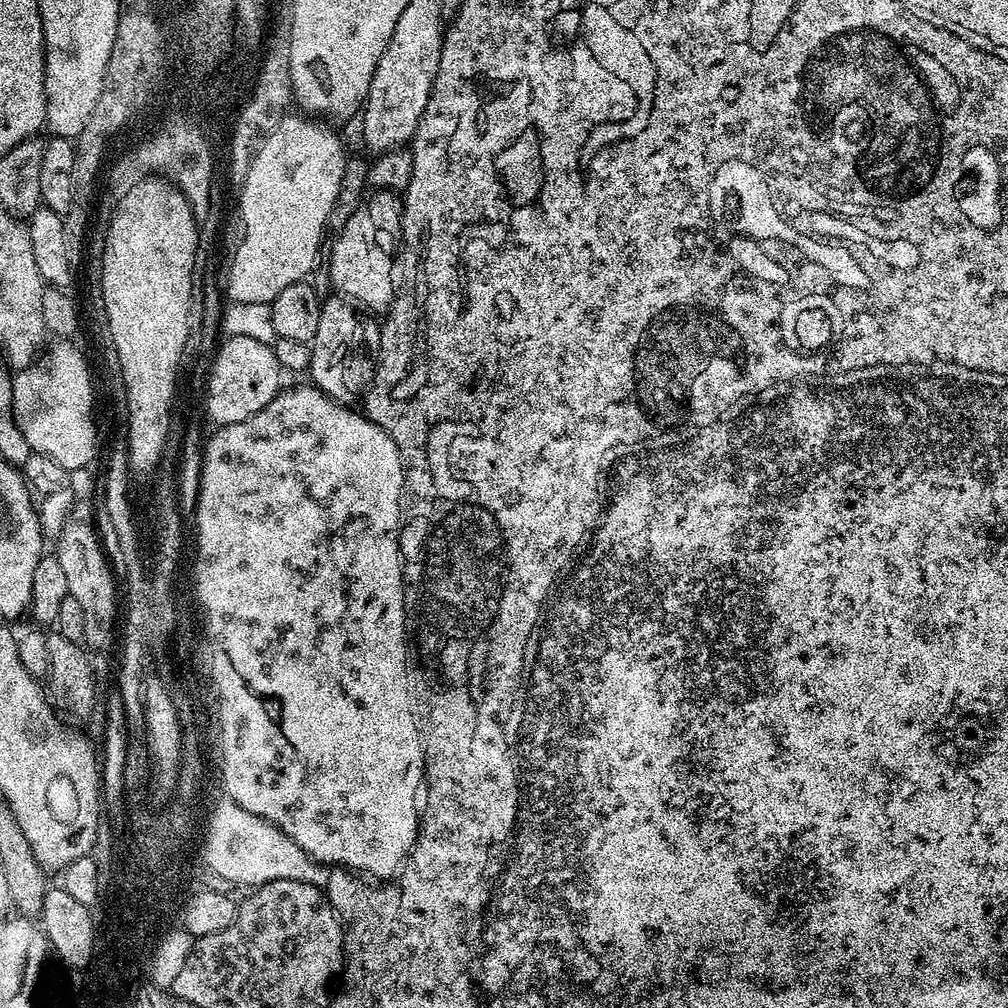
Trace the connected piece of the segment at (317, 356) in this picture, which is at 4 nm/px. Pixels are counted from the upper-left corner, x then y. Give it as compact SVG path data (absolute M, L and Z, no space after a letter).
M332 294L320 305L318 334L311 341L312 363L311 383L321 388L327 396L341 402L351 401L351 396L359 397L372 383L376 366L380 358L379 323L371 320L355 303L349 302L343 295Z

